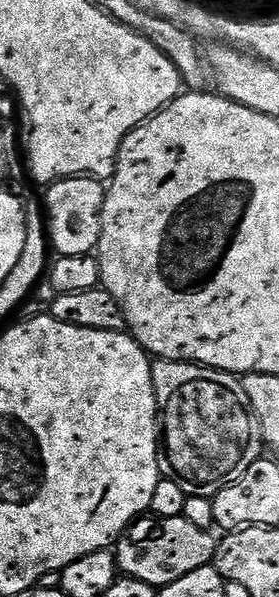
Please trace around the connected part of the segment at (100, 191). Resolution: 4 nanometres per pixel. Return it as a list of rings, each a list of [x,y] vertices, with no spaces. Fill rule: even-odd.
[[[64,177],[44,190],[43,209],[47,214],[47,232],[52,248],[62,257],[90,255],[101,234],[101,216],[106,186],[96,177]]]

